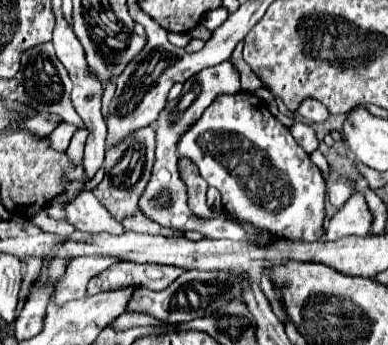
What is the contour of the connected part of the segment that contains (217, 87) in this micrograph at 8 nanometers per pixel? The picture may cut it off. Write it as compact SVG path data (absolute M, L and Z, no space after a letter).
M224 61L216 67L210 67L208 71L200 71L200 75L196 75L196 79L188 79L188 83L184 83L184 91L180 93L178 99L172 99L166 103L164 111L160 113L158 121L154 123L156 129L156 161L152 167L152 177L140 197L138 209L152 219L154 223L158 223L160 227L168 227L172 231L200 231L204 237L212 237L212 239L246 239L250 241L250 235L246 233L244 227L238 227L236 223L228 223L228 219L210 219L208 223L200 223L200 219L196 219L196 215L192 215L192 211L188 209L188 193L186 193L186 185L180 179L180 171L178 171L178 141L180 137L202 117L202 113L210 107L210 103L218 97L218 95L234 95L240 91L240 75L238 71L232 67L230 61Z

